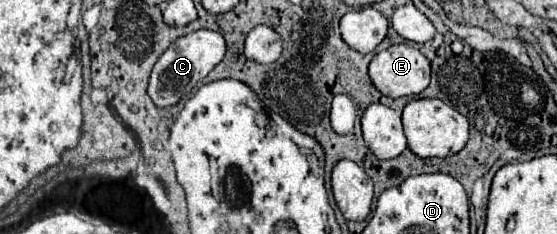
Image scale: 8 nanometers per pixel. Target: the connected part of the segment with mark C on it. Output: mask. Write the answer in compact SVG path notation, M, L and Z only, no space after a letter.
M199 29L193 31L185 37L179 37L153 65L151 77L149 77L149 97L153 99L153 103L163 109L163 107L171 107L177 105L183 97L187 97L195 85L209 75L209 71L221 63L225 57L225 39L221 33L217 31L209 31L209 29Z

